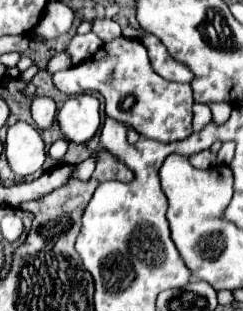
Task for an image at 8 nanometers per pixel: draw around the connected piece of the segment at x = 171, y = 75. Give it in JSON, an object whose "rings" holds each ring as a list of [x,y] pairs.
{"rings":[[[147,35],[147,37],[143,37],[143,43],[149,51],[149,59],[151,59],[151,65],[153,65],[157,75],[177,83],[190,83],[192,81],[194,78],[192,72],[184,64],[171,59],[171,55],[167,53],[167,49],[163,47],[163,43],[157,37]]]}

